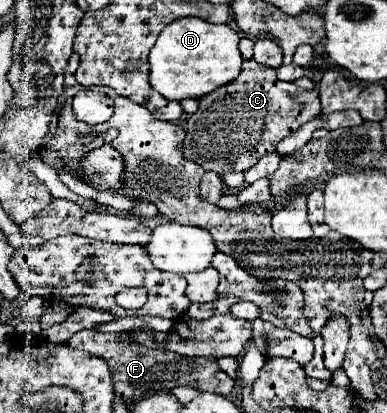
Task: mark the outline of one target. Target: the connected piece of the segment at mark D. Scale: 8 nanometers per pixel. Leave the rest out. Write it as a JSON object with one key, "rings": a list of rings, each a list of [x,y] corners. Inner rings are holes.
{"rings":[[[184,17],[172,21],[160,33],[150,51],[150,83],[170,101],[200,99],[214,89],[232,83],[242,69],[242,55],[238,51],[238,33],[230,25],[212,25],[198,17]]]}

